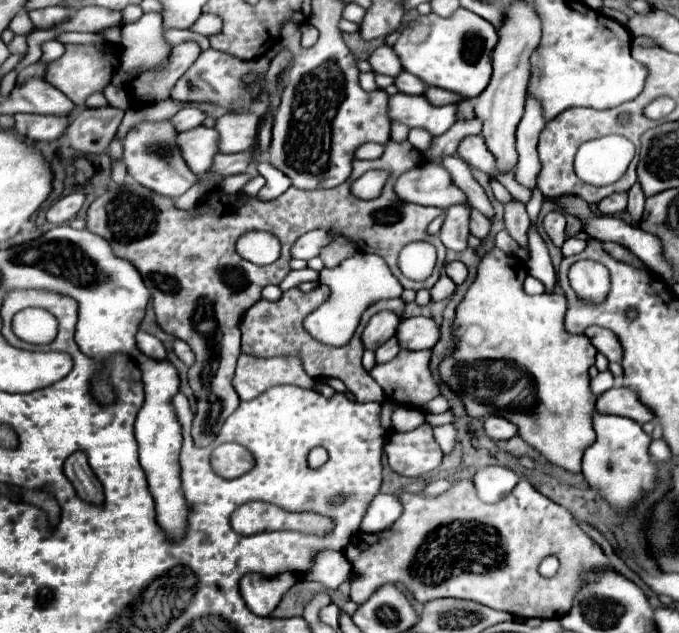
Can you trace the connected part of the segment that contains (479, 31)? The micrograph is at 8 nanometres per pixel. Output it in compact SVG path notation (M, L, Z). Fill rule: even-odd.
M458 8L448 18L434 12L416 18L412 26L400 32L392 48L402 60L402 68L418 76L424 84L456 92L464 98L476 98L490 82L492 50L496 42L498 36L490 22L466 8Z

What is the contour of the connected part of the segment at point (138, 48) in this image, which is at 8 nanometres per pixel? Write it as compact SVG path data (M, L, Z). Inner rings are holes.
M148 12L140 20L122 26L120 68L126 72L146 72L166 64L170 46L162 34L162 14Z

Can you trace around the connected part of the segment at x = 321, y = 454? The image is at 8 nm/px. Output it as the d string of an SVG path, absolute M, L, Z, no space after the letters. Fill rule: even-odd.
M314 448L314 450L310 452L310 456L308 456L308 464L310 464L312 468L318 468L318 466L322 466L328 458L329 455L325 448Z

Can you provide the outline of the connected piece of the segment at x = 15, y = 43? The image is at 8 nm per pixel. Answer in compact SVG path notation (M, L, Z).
M14 36L12 42L8 44L10 54L26 54L28 52L28 44L26 44L26 36Z

